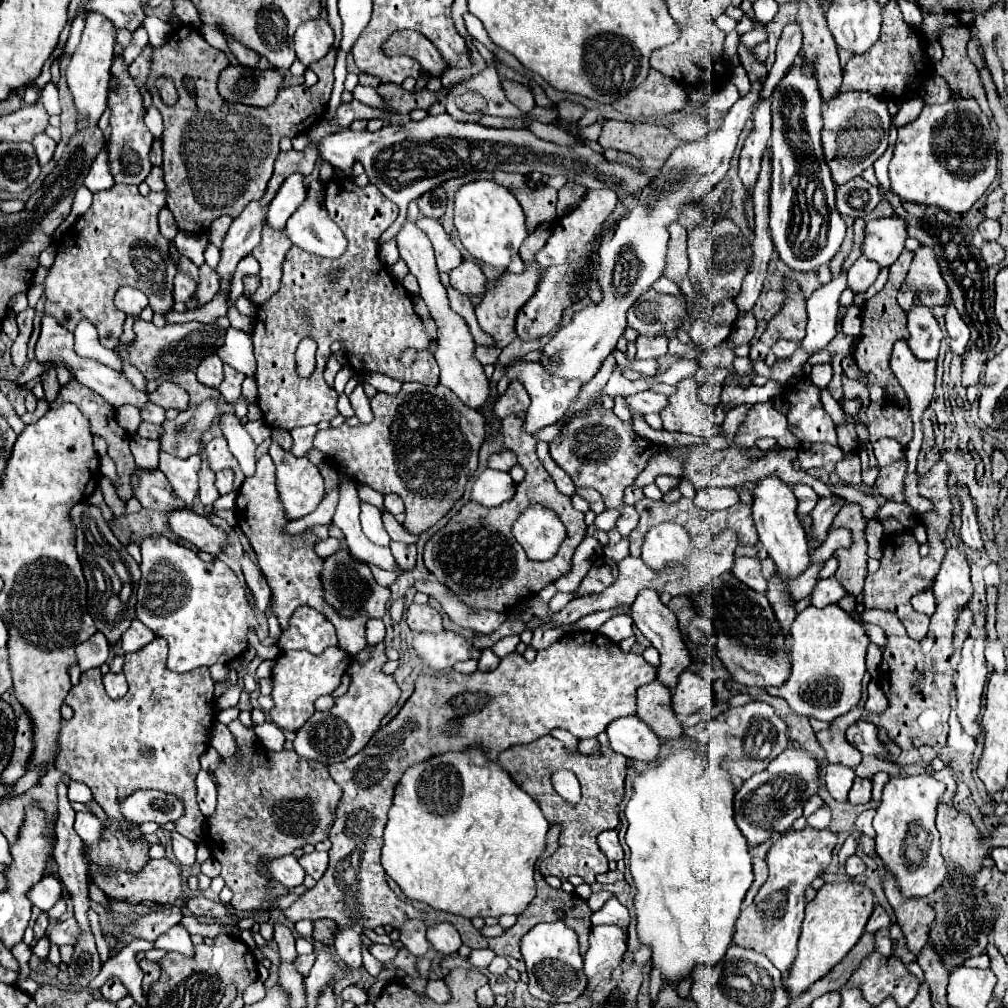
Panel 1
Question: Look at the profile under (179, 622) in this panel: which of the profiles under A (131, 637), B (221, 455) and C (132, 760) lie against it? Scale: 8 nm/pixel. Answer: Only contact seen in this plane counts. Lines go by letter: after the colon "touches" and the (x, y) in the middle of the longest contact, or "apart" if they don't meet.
A: touches (146, 626)
B: apart
C: touches (167, 658)

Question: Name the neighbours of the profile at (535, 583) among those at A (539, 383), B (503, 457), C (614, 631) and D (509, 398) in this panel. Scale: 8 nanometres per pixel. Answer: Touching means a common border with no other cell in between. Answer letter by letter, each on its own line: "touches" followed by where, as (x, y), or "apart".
A: touches (523, 430)
B: touches (512, 452)
C: apart
D: touches (511, 414)

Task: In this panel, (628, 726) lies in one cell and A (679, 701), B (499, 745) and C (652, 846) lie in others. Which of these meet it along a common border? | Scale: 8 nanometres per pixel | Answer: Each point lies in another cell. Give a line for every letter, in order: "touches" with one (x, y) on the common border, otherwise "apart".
A: apart
B: touches (618, 718)
C: touches (654, 761)

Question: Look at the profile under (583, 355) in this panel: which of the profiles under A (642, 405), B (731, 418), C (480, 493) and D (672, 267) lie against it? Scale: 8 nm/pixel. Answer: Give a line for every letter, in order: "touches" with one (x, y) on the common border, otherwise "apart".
A: apart
B: apart
C: apart
D: touches (666, 245)

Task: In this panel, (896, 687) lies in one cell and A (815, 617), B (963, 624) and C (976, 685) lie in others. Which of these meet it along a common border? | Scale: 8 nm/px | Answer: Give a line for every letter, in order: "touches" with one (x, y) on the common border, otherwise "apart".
A: touches (843, 714)
B: touches (954, 629)
C: touches (954, 677)

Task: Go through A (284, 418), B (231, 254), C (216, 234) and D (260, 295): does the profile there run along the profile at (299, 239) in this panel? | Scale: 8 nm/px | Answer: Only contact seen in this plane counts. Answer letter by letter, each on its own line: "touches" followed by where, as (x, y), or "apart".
A: touches (336, 224)
B: apart
C: apart
D: touches (288, 237)

